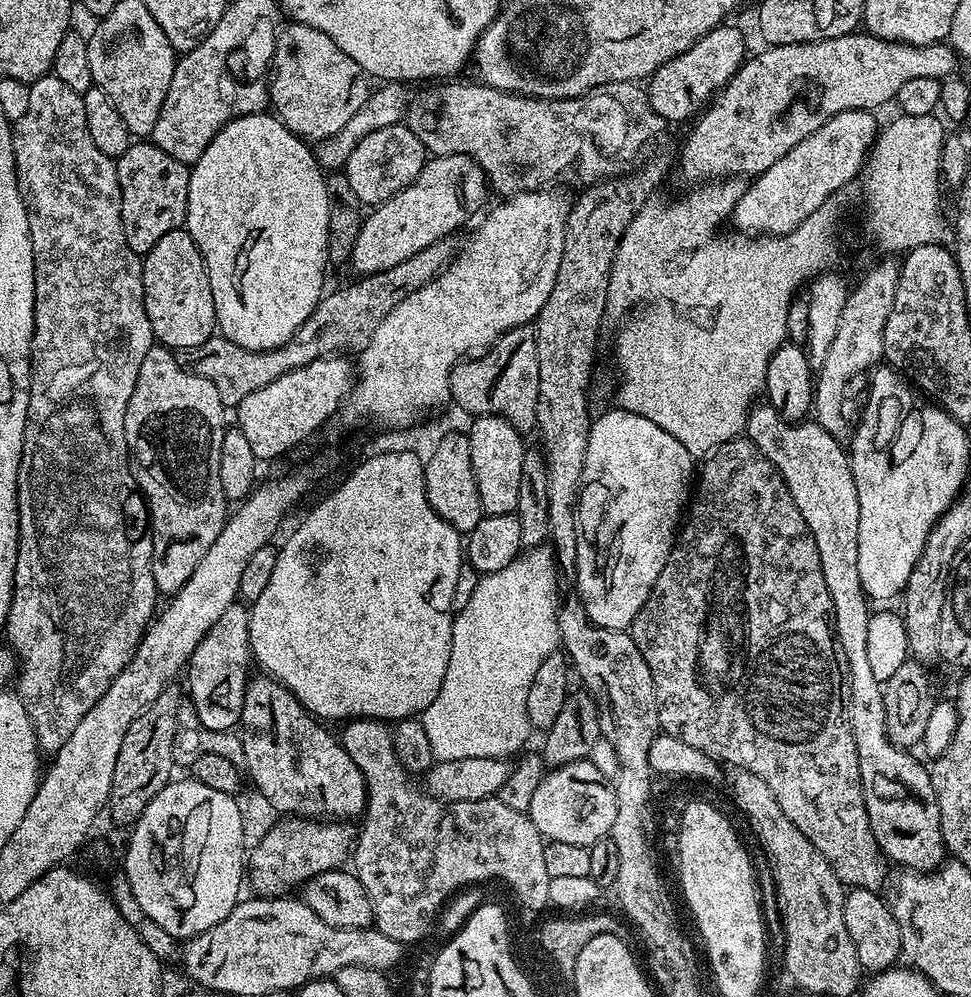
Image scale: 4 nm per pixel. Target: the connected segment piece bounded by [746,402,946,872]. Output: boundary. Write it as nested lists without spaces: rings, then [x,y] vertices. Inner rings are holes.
[[[767,402],[757,403],[749,411],[746,436],[774,465],[778,474],[782,474],[790,490],[790,498],[794,498],[798,514],[806,518],[806,526],[810,526],[810,534],[814,534],[814,542],[818,546],[822,578],[826,578],[826,586],[832,595],[834,639],[846,661],[846,672],[850,677],[846,684],[846,711],[860,759],[870,830],[874,830],[880,851],[893,865],[901,864],[901,869],[914,872],[935,872],[945,863],[946,849],[932,774],[912,757],[911,751],[890,742],[886,734],[882,681],[874,678],[870,658],[866,654],[870,600],[864,595],[864,587],[858,578],[860,511],[849,453],[845,445],[835,440],[821,424],[782,418],[782,414],[778,414],[778,410]]]

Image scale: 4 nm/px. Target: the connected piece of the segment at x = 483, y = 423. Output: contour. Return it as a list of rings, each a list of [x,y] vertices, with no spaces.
[[[478,416],[471,423],[466,428],[466,435],[470,442],[470,466],[474,466],[474,482],[478,482],[482,510],[485,516],[513,514],[518,506],[518,490],[521,488],[525,437],[509,420],[500,416]]]

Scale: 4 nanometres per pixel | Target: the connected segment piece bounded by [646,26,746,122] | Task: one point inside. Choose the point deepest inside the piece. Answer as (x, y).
(679, 88)

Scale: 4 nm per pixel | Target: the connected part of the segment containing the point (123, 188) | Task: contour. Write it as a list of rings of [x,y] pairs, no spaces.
[[[134,142],[121,156],[115,157],[120,183],[122,230],[130,250],[146,254],[170,230],[184,228],[188,219],[189,165],[178,162],[151,142]]]

